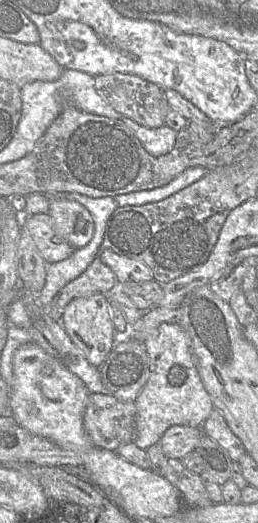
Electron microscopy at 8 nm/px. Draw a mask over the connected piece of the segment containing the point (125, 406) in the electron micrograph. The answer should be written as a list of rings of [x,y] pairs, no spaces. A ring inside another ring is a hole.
[[[90,393],[83,425],[90,443],[109,451],[135,439],[134,402],[120,401],[112,395]]]

